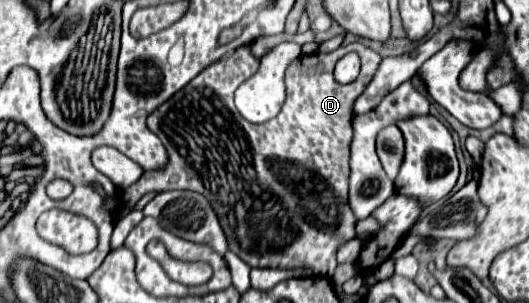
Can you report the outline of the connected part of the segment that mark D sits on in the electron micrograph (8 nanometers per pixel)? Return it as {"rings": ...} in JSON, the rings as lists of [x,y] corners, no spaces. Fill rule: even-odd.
{"rings":[[[352,42],[352,44],[346,44],[346,46],[340,46],[338,50],[334,52],[328,52],[328,54],[312,54],[312,56],[300,56],[296,58],[294,62],[290,62],[290,66],[286,68],[286,102],[282,106],[282,112],[274,118],[274,120],[268,120],[264,124],[250,124],[248,120],[242,118],[242,114],[238,114],[236,106],[234,106],[234,90],[254,75],[254,72],[258,70],[260,66],[260,60],[252,54],[252,48],[250,46],[242,46],[238,50],[234,50],[228,58],[222,58],[214,64],[210,64],[208,68],[204,68],[186,88],[182,88],[178,94],[174,94],[170,100],[166,100],[162,106],[158,106],[150,116],[148,116],[148,128],[162,140],[162,144],[166,146],[168,154],[170,154],[170,162],[164,170],[160,172],[144,172],[142,178],[138,182],[132,184],[132,188],[128,186],[126,190],[122,190],[122,204],[124,206],[134,206],[142,196],[150,194],[150,192],[168,192],[168,190],[192,190],[192,192],[198,192],[202,194],[204,198],[208,198],[208,202],[212,204],[214,212],[218,214],[218,220],[220,220],[220,226],[228,238],[228,246],[230,250],[242,258],[248,266],[252,268],[278,268],[278,270],[298,270],[298,268],[310,268],[314,276],[320,276],[320,278],[332,278],[334,276],[334,270],[336,270],[336,248],[354,238],[354,214],[348,206],[348,148],[350,148],[350,140],[352,140],[352,126],[350,126],[350,120],[352,120],[352,104],[354,100],[364,92],[364,88],[368,86],[372,74],[376,72],[378,64],[380,64],[380,56],[370,50],[368,46],[360,44],[360,42]],[[348,52],[356,52],[362,60],[362,70],[360,70],[360,76],[352,82],[352,84],[338,84],[334,80],[334,66],[336,62],[348,54]]]}

